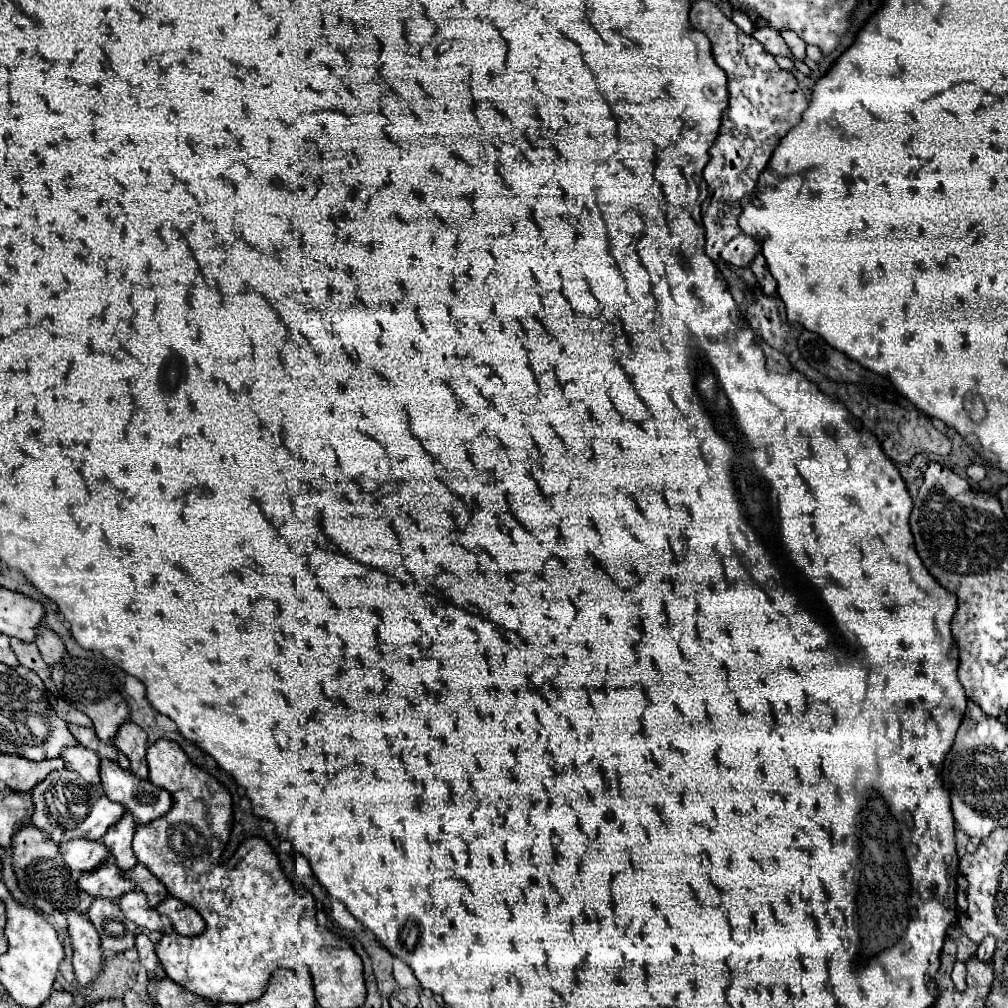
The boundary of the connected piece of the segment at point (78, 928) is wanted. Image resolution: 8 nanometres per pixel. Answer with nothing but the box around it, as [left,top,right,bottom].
[64,910,104,984]

